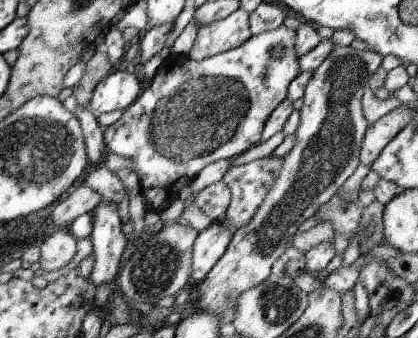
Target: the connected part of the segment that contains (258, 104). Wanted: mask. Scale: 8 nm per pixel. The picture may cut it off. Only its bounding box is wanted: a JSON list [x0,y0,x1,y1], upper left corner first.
[102,25,299,211]

